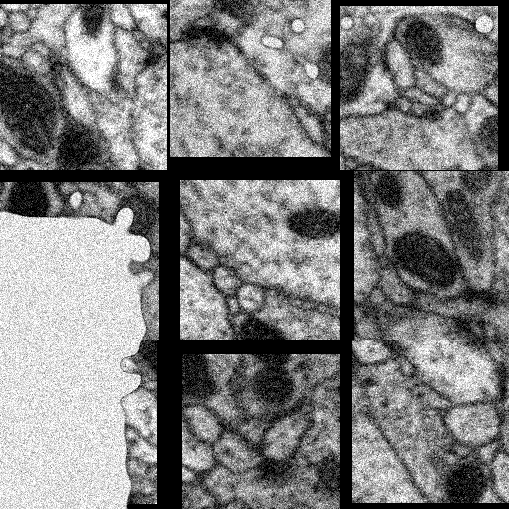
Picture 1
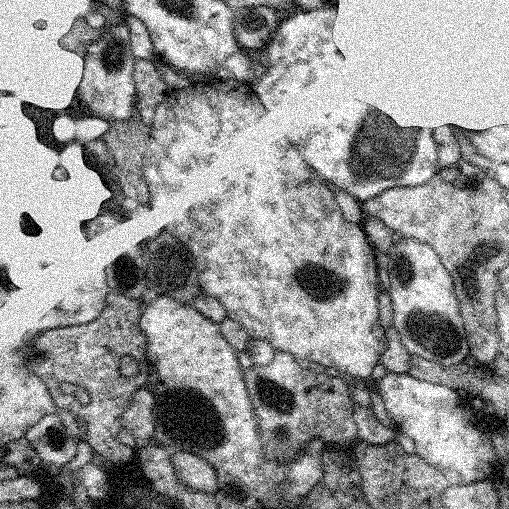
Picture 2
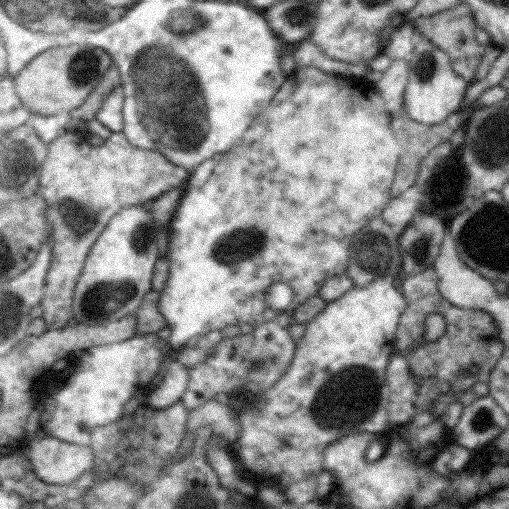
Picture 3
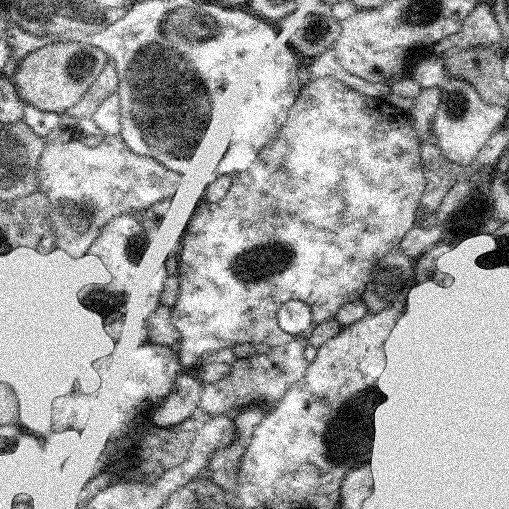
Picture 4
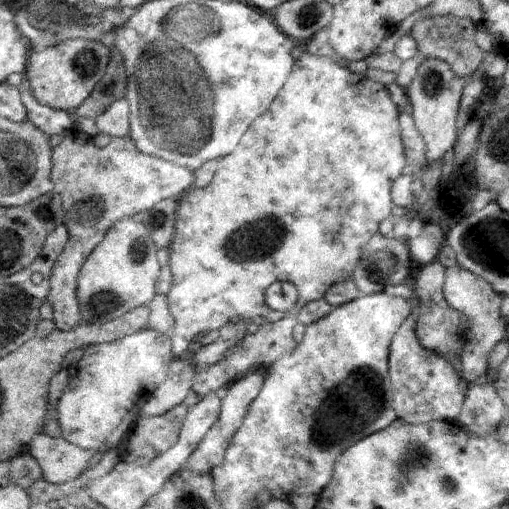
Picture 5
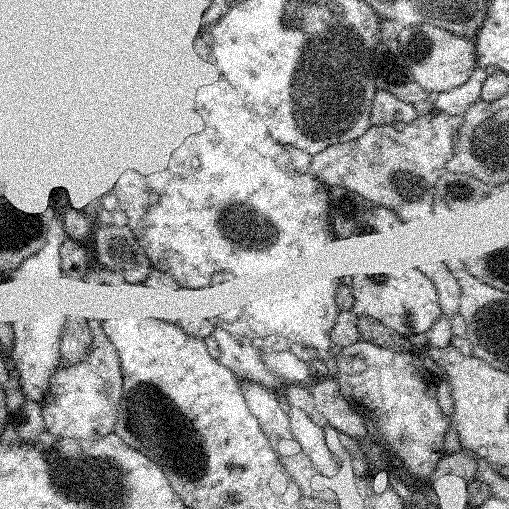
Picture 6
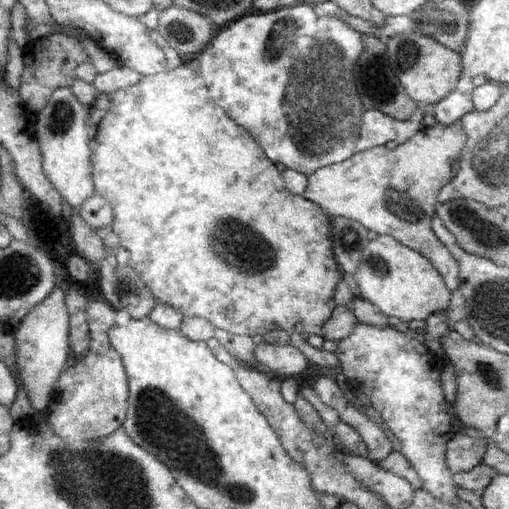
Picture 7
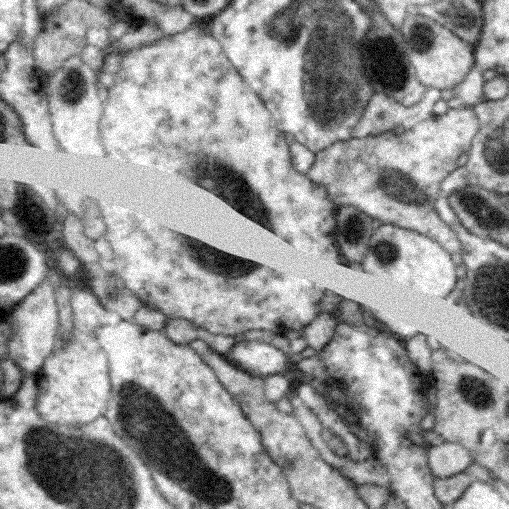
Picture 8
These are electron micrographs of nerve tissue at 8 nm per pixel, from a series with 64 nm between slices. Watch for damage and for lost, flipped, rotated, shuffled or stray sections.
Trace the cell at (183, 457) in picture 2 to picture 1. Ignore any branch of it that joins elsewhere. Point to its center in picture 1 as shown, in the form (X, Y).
(209, 427)

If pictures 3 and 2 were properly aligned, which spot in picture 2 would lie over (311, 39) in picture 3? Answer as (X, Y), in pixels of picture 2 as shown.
(227, 43)

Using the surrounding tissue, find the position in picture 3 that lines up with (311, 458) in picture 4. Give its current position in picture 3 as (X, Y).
(300, 436)

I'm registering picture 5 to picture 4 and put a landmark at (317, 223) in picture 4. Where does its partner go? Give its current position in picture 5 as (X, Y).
(296, 200)

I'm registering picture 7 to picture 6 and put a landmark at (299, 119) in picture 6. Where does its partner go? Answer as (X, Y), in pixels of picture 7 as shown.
(295, 141)

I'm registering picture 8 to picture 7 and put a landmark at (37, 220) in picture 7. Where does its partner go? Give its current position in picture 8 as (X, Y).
(32, 211)

